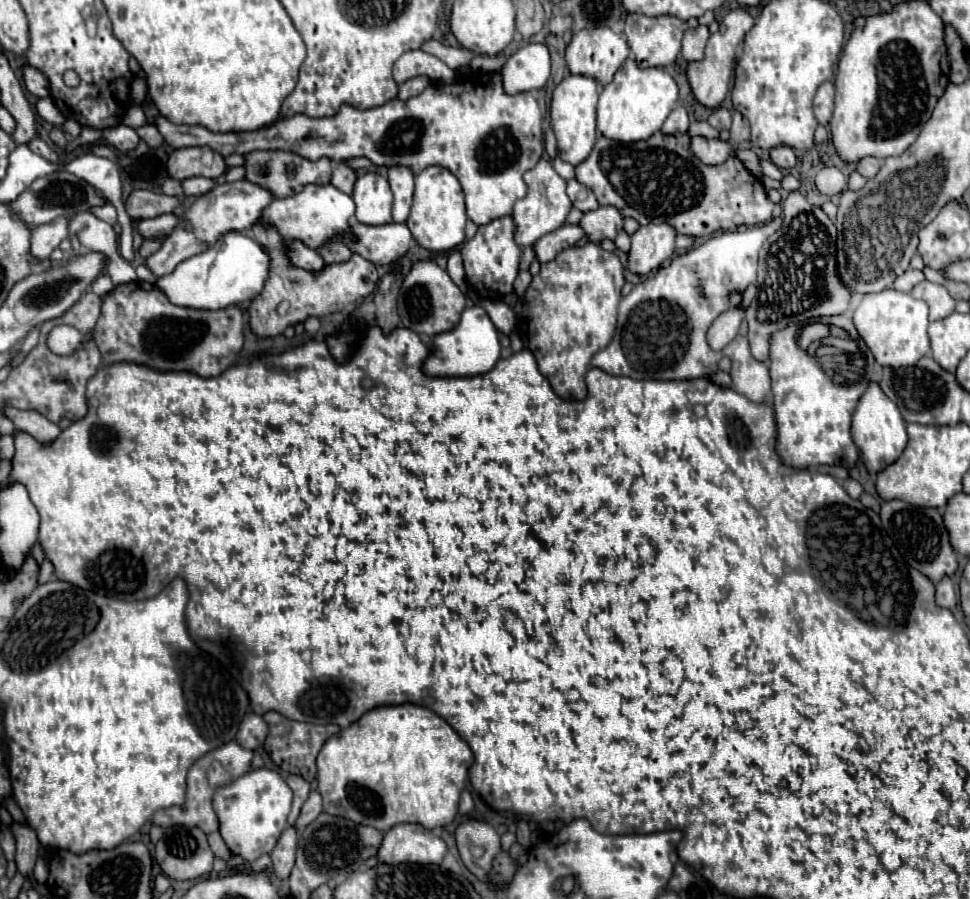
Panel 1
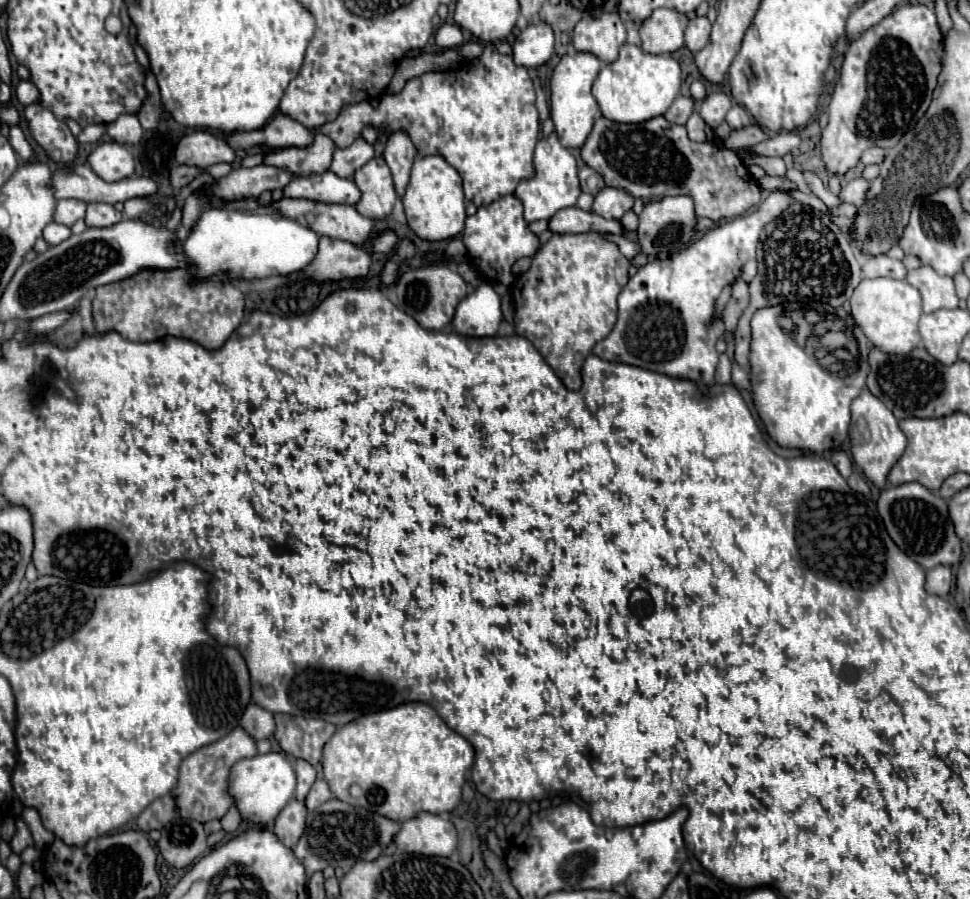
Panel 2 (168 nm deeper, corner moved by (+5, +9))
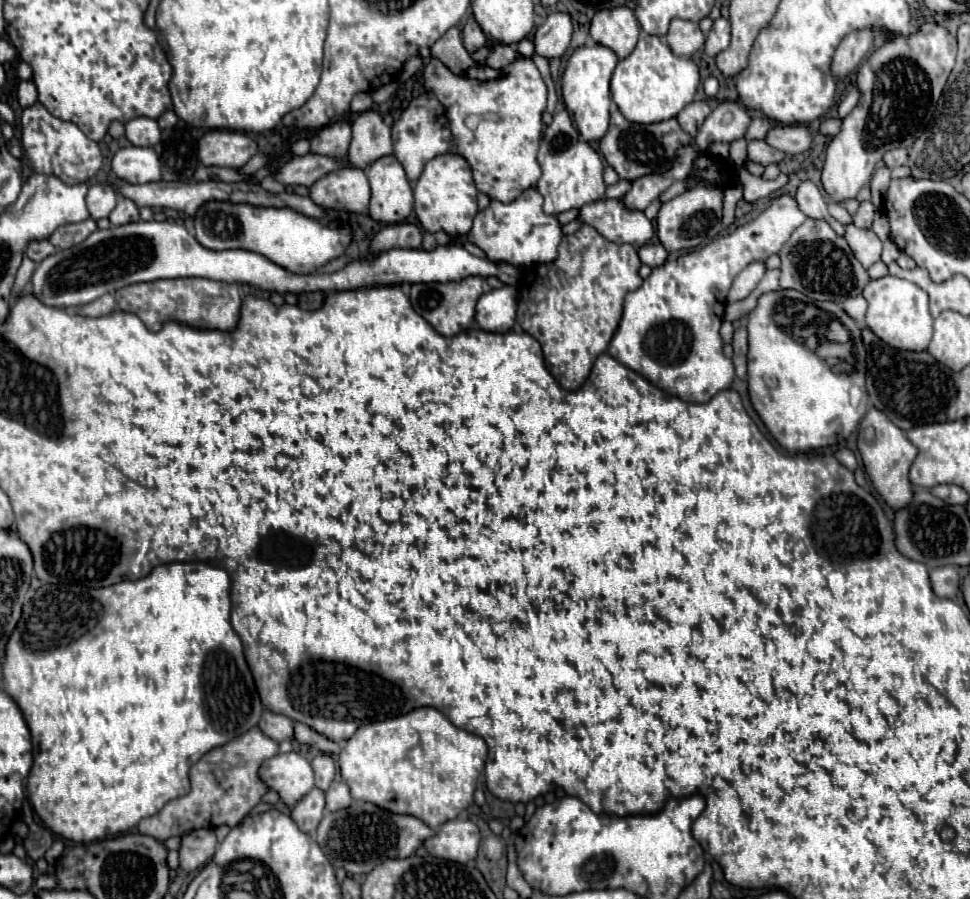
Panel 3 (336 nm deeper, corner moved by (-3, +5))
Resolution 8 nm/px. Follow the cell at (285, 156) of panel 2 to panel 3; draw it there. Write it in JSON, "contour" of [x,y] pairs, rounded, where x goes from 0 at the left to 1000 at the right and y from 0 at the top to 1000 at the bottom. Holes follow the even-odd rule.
{"contour":[[[346,135],[346,137],[330,143],[324,150],[320,170],[342,175],[342,177],[353,177],[353,175],[357,175],[359,161],[361,161],[361,137]]]}

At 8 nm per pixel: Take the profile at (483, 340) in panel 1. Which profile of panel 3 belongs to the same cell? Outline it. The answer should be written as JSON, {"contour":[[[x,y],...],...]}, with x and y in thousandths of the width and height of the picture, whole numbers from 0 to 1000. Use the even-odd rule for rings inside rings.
{"contour":[[[518,319],[499,326],[491,339],[491,359],[505,370],[524,370],[532,357],[532,321]]]}

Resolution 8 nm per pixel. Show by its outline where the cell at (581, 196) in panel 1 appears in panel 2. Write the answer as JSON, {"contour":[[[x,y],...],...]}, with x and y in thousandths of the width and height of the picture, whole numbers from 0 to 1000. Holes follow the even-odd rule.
{"contour":[[[598,184],[598,204],[600,204],[600,212],[608,215],[608,217],[614,217],[625,206],[623,199],[619,197],[619,192],[614,192],[606,184]]]}

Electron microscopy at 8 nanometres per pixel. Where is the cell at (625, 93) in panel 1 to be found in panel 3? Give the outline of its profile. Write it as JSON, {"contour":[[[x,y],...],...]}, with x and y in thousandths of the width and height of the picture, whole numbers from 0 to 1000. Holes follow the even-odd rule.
{"contour":[[[666,39],[658,46],[656,55],[645,66],[637,68],[631,81],[629,103],[631,112],[647,135],[676,137],[697,130],[705,117],[713,115],[720,92],[722,83],[713,66],[697,63],[682,43]]]}

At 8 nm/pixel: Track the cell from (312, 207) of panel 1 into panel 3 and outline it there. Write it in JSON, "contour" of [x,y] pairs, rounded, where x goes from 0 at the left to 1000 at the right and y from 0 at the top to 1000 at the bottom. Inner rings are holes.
{"contour":[[[353,186],[320,208],[320,221],[334,230],[357,237],[379,237],[381,206],[373,188]]]}

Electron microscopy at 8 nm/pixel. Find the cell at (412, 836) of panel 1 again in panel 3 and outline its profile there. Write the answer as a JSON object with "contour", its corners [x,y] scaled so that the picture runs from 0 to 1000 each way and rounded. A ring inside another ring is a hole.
{"contour":[[[466,911],[456,915],[449,929],[437,935],[437,942],[447,953],[482,960],[485,956],[491,953],[493,938],[495,938],[495,924],[487,913]]]}

